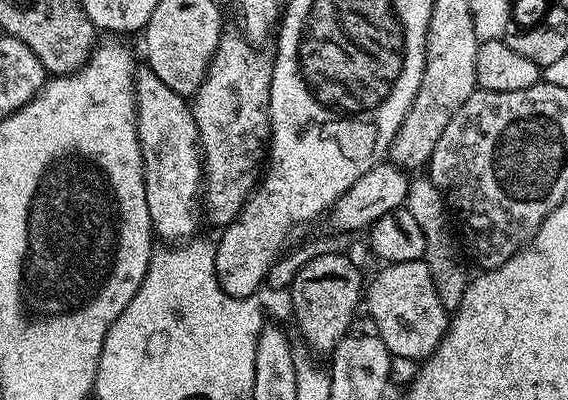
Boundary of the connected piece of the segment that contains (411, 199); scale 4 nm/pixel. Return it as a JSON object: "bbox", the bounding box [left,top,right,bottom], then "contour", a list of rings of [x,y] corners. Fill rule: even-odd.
{"bbox":[404,174,471,310],"contour":[[[421,174],[418,176],[421,176],[418,180],[416,180],[416,178],[410,179],[404,207],[411,214],[411,218],[415,218],[415,222],[419,222],[419,230],[423,230],[423,238],[425,239],[425,255],[423,259],[425,263],[429,265],[431,278],[435,282],[439,298],[445,304],[446,309],[453,310],[456,309],[457,304],[460,302],[463,294],[465,293],[466,286],[469,285],[471,272],[468,272],[468,270],[465,269],[465,264],[461,261],[462,245],[459,243],[459,240],[459,245],[457,245],[457,240],[453,237],[452,230],[449,229],[449,216],[451,220],[451,209],[449,205],[445,203],[444,192],[433,185],[433,182],[429,179],[428,175]]]}

